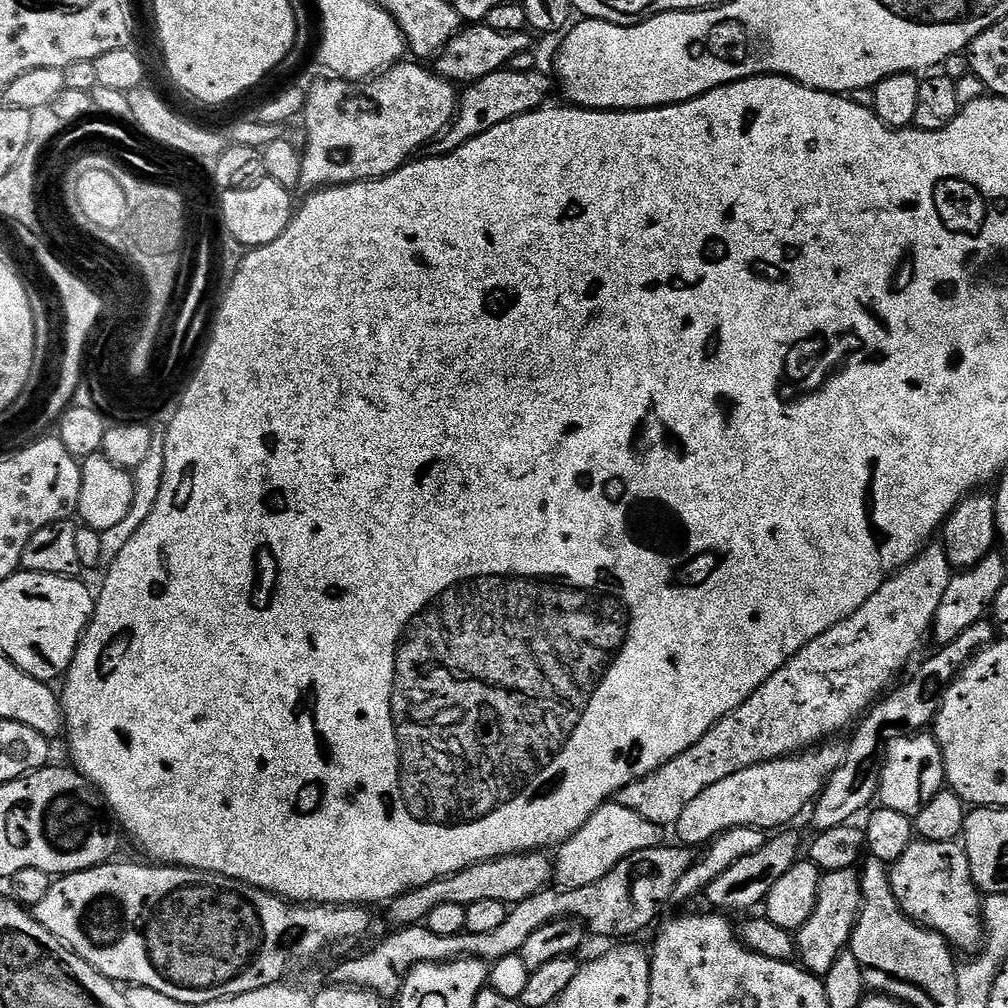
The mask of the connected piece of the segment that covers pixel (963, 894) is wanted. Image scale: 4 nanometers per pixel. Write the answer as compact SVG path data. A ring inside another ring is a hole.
M913 839L912 845L891 865L892 889L898 906L910 919L944 937L953 949L972 954L984 939L982 893L972 881L970 862L956 842L926 842Z

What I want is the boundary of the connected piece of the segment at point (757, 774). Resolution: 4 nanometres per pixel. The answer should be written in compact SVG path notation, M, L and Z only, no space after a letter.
M829 738L795 756L738 770L738 774L730 774L730 778L706 786L706 790L702 790L702 794L698 794L682 814L678 814L674 825L680 839L677 841L684 846L704 846L731 828L780 830L791 825L788 823L815 801L834 770L842 766L847 749L843 739Z

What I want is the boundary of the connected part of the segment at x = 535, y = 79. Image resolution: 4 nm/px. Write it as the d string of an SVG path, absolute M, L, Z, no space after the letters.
M501 68L494 74L486 74L486 78L475 81L471 86L463 89L458 100L456 116L448 125L443 136L435 141L434 148L437 153L447 154L458 150L466 142L470 142L478 134L486 134L486 130L494 130L502 122L510 118L518 118L527 112L535 112L545 107L548 91L554 88L553 81L542 74L543 71L519 72Z

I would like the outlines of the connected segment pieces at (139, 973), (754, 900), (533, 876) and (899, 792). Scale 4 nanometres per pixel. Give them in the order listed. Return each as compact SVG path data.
M143 862L144 864L116 863L100 864L90 870L82 870L69 876L53 879L46 898L42 898L42 902L38 902L38 906L34 909L36 920L42 926L46 926L46 930L50 930L50 934L54 934L54 938L62 941L71 952L78 954L78 958L90 962L90 966L94 966L94 970L101 972L107 980L115 980L120 986L158 990L158 994L166 994L166 998L174 998L174 1002L182 1002L186 1006L192 1006L192 1004L207 1006L215 1000L228 1000L231 996L250 994L250 990L281 983L287 977L284 975L291 968L300 968L303 964L318 959L327 948L332 948L335 944L352 944L355 940L362 939L372 928L372 916L368 913L371 911L364 906L354 904L309 906L289 902L270 892L264 892L261 888L252 888L249 884L242 883L241 880L231 880L213 872L199 872L197 868L153 866L148 862Z
M780 830L769 835L764 844L754 854L746 854L746 858L738 858L730 870L725 870L710 882L710 886L702 893L702 900L705 900L709 909L721 914L733 914L732 912L748 912L751 908L759 909L767 900L770 890L774 890L774 882L790 870L790 866L798 863L800 852L800 840L792 830Z
M543 851L516 852L512 856L499 856L497 860L487 860L470 866L461 872L438 878L421 888L387 901L388 920L393 929L411 928L425 923L437 906L462 906L468 908L474 902L502 902L509 906L520 904L526 898L538 894L549 887L554 876L554 860Z
M913 734L888 741L880 765L878 800L883 807L914 818L918 810L934 798L934 794L942 791L945 784L944 759L935 735Z

